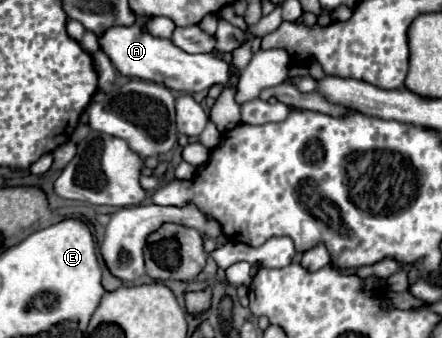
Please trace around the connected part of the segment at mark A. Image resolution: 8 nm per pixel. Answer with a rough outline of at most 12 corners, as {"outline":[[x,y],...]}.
{"outline":[[142,23],[108,27],[100,49],[126,77],[174,91],[226,85],[230,65],[188,55]]}

